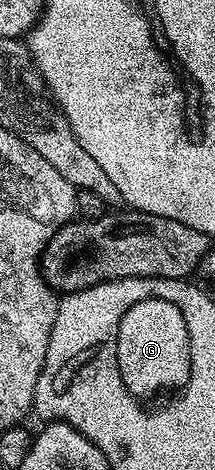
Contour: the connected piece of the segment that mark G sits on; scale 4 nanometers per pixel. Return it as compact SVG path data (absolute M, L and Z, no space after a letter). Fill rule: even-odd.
M148 298L122 315L116 342L118 373L133 396L145 398L169 388L181 389L190 380L190 339L186 315L172 302Z

